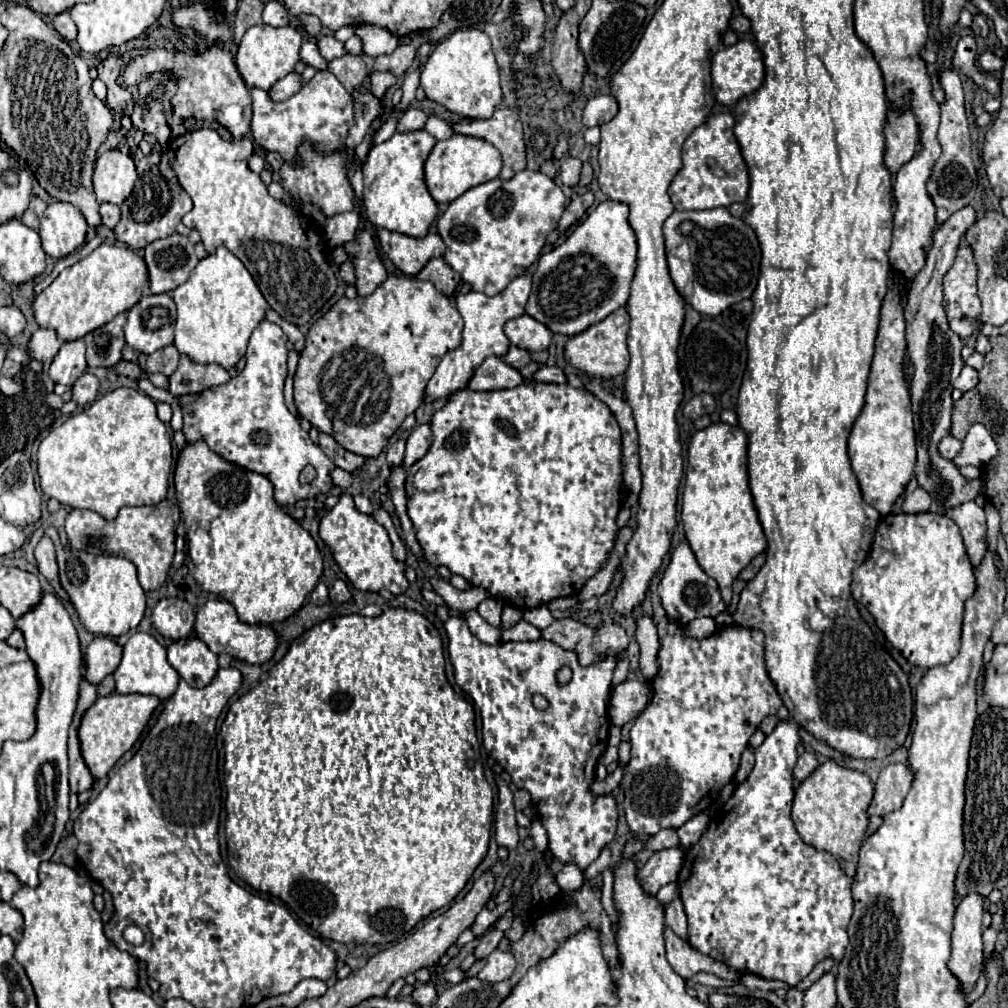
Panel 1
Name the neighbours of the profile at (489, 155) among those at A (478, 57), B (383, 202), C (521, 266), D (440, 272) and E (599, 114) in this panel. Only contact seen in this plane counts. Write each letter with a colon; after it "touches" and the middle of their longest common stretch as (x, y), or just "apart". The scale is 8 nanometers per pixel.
A: apart
B: touches (425, 179)
C: touches (471, 187)
D: apart
E: apart

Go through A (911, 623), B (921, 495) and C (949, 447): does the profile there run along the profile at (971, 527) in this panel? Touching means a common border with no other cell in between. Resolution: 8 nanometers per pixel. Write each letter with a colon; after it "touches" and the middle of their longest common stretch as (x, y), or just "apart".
A: touches (962, 539)
B: apart
C: apart

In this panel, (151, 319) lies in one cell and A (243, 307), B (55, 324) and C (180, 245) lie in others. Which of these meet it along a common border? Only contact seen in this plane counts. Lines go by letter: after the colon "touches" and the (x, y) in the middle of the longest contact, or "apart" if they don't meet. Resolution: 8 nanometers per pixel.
A: touches (175, 317)
B: touches (137, 301)
C: touches (158, 293)

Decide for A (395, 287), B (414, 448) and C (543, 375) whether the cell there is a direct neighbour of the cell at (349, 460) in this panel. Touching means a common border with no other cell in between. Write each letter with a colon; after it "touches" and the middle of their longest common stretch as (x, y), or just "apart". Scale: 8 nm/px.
A: touches (342, 445)
B: apart
C: apart

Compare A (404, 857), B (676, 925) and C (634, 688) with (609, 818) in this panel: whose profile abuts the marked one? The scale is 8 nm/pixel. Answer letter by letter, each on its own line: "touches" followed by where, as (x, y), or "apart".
A: touches (473, 706)
B: apart
C: touches (607, 706)

